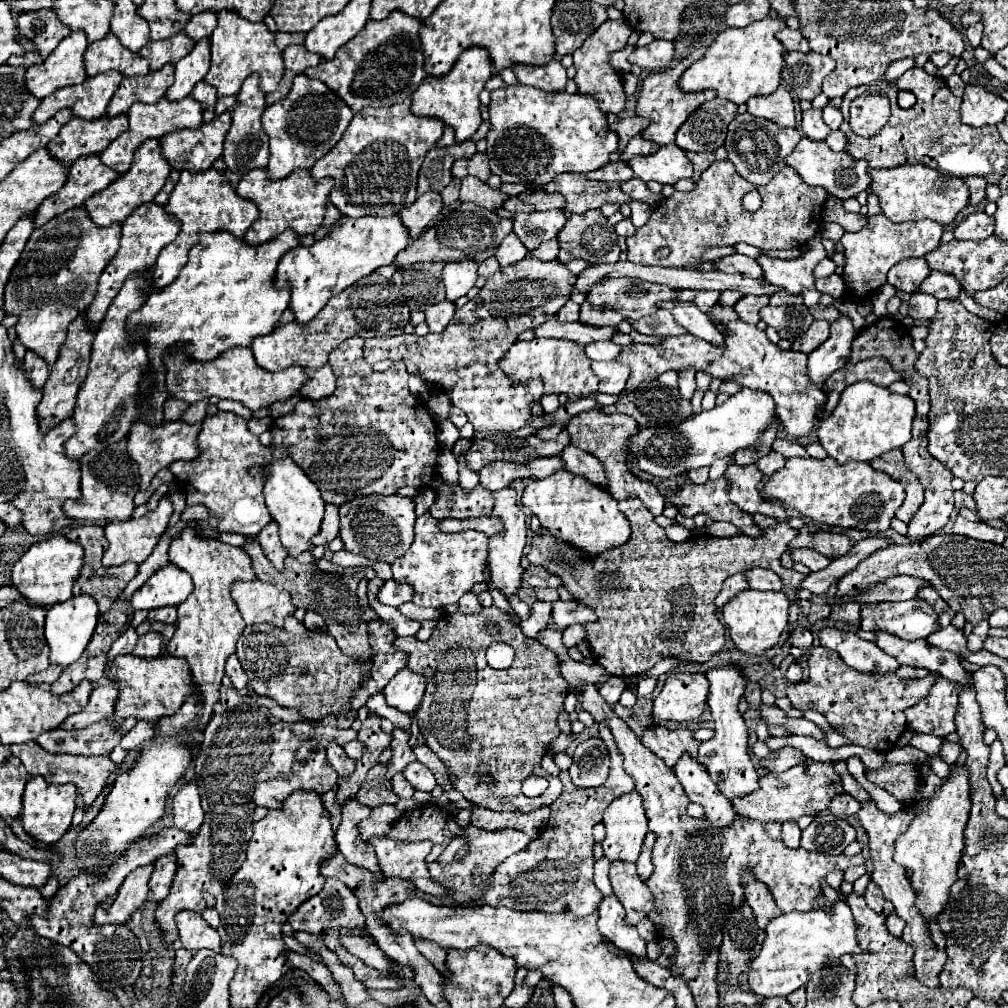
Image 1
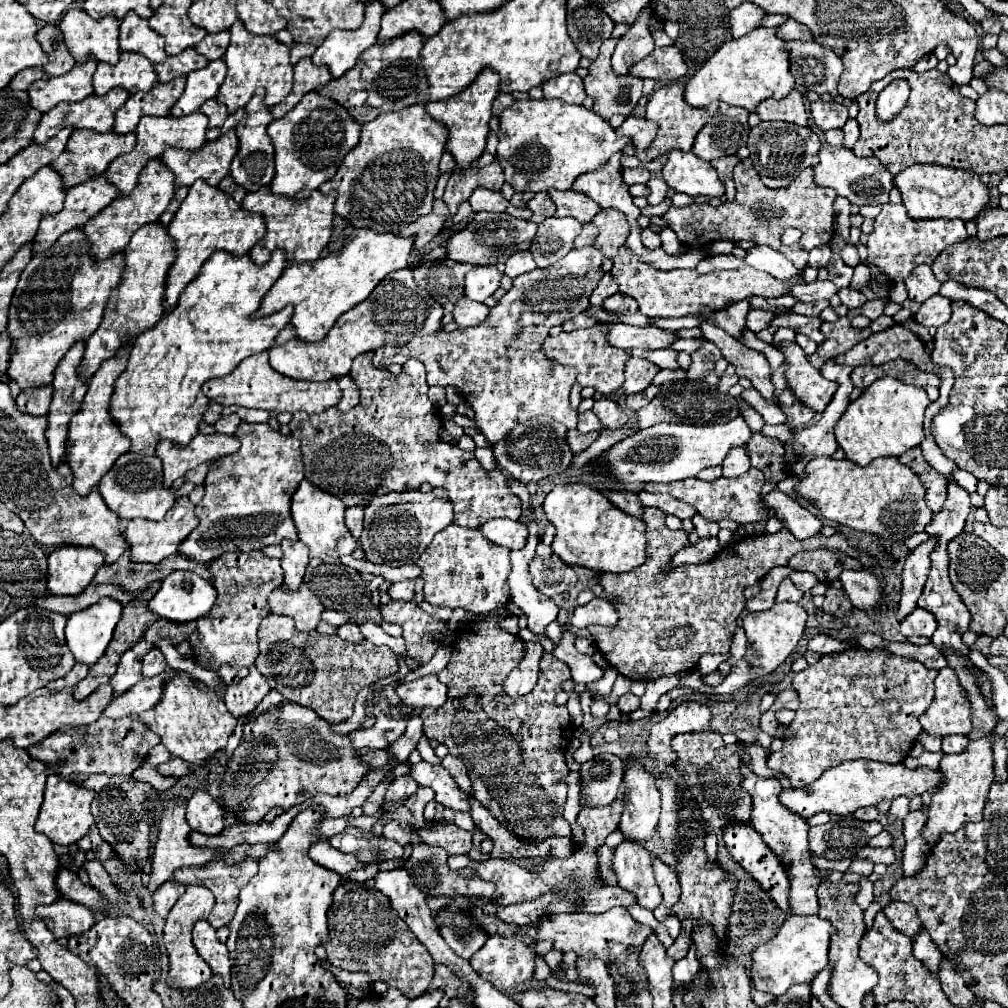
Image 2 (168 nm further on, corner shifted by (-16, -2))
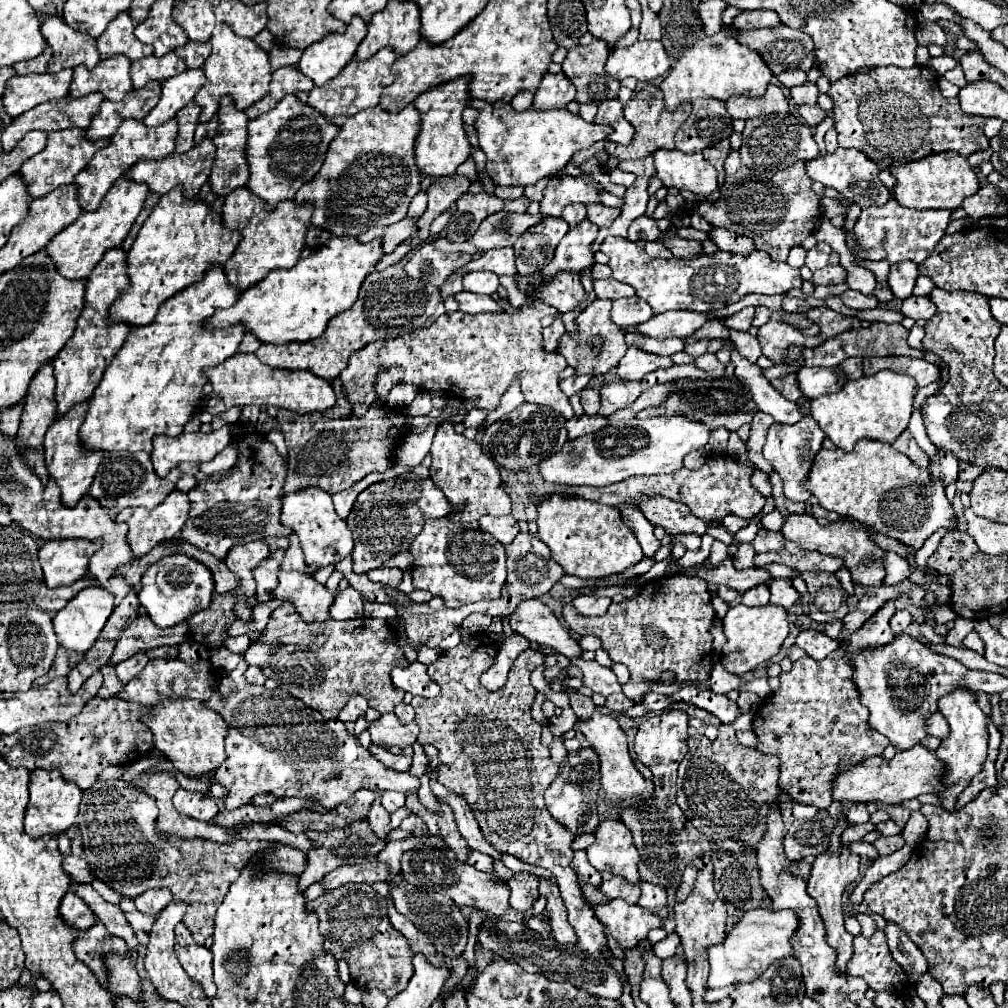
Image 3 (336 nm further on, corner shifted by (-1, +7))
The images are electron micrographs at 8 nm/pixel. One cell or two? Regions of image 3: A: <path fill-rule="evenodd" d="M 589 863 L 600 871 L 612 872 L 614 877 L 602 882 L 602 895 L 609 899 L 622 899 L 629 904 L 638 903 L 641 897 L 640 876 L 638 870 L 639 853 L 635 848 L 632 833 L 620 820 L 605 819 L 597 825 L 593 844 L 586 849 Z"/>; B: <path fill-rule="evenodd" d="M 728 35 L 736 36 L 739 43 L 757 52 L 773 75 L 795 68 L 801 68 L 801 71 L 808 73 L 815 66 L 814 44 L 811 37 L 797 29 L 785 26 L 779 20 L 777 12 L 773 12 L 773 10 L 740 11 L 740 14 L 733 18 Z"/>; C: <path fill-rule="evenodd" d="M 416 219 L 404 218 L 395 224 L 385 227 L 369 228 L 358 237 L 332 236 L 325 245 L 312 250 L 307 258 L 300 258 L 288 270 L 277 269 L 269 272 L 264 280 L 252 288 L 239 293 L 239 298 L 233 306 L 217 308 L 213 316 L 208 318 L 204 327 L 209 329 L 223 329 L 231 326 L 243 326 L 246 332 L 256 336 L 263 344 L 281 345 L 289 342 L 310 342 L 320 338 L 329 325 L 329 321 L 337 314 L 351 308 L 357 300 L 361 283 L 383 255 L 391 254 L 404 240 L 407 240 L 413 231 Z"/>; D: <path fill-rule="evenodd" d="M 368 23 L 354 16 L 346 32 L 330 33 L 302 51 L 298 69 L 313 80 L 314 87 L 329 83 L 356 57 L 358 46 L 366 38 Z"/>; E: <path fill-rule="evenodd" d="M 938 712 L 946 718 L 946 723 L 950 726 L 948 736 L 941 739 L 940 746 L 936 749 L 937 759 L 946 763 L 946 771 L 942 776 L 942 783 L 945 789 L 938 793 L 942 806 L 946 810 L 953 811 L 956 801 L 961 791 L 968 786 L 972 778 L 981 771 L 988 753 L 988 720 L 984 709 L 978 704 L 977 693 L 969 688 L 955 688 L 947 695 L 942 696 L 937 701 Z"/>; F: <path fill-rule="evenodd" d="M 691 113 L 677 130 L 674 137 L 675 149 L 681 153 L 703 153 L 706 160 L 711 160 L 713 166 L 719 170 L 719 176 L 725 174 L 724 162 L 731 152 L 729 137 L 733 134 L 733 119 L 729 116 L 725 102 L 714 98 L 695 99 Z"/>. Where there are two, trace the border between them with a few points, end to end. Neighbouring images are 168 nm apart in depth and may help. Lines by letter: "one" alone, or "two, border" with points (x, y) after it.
A: two, border (614, 877), (621, 875), (629, 882), (639, 883)
B: two, border (781, 23), (774, 27), (754, 29), (731, 28)
C: two, border (356, 237), (361, 242), (377, 238), (380, 241), (381, 250), (384, 254)
D: one
E: one
F: two, border (728, 138), (724, 137), (713, 145), (706, 147), (702, 152)

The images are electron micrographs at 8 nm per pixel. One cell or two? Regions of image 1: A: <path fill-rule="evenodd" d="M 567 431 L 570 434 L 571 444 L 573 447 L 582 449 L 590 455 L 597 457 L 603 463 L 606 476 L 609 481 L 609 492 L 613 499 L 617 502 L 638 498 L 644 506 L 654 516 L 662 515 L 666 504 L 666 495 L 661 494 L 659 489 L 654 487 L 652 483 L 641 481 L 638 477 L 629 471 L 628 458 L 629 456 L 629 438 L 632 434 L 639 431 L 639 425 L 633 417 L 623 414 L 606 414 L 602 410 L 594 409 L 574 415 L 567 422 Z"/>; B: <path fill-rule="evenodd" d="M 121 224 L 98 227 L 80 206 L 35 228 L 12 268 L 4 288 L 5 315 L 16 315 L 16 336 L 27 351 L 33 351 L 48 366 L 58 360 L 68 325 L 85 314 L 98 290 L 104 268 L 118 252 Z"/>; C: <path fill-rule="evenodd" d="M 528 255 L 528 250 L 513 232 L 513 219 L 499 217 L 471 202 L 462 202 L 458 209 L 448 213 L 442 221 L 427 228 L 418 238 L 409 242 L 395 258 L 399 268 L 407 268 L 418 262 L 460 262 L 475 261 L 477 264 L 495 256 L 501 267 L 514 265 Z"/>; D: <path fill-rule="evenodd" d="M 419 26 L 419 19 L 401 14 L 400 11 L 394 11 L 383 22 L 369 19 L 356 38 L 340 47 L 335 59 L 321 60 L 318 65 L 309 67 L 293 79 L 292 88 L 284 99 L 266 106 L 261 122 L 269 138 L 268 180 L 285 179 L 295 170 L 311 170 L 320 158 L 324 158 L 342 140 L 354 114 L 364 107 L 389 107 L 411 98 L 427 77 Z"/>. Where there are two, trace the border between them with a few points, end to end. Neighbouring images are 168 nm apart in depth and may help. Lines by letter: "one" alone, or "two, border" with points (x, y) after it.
A: one
B: one
C: two, border (513, 232), (509, 233), (499, 243), (495, 255)
D: two, border (302, 74), (309, 78), (317, 78), (323, 82), (353, 114)

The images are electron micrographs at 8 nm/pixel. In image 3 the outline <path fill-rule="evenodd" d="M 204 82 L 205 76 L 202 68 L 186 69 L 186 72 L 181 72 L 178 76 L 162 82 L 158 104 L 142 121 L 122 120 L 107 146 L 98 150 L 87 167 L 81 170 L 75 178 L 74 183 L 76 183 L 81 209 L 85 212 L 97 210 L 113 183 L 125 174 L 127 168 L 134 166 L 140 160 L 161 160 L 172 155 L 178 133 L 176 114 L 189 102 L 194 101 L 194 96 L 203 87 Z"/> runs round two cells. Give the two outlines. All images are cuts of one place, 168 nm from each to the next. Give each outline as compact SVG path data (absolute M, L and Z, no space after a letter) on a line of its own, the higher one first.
M202 68L186 69L186 72L181 72L170 80L164 80L159 102L143 118L143 124L153 128L172 120L181 108L194 101L194 96L203 87L204 82Z
M176 117L153 128L145 126L143 121L122 120L117 131L109 139L107 146L98 150L87 164L87 167L81 170L75 178L74 183L76 183L81 209L85 212L97 210L113 183L125 174L127 168L134 166L140 160L161 160L172 155L173 150L175 150L177 133Z

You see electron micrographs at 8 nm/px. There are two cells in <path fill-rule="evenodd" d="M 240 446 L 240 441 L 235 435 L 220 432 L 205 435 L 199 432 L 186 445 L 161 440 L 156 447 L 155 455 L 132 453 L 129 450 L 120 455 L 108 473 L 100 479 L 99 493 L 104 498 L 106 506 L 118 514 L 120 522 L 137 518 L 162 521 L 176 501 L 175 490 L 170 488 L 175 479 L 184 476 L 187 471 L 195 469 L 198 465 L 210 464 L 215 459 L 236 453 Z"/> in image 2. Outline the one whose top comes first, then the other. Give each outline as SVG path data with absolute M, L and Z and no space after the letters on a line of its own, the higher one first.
M199 432L186 445L161 440L156 447L155 456L161 460L163 486L170 488L172 482L184 476L187 471L195 469L198 465L210 464L215 459L236 453L240 446L240 441L235 435L225 435L220 432L212 435Z
M127 451L116 459L115 464L99 481L99 493L106 506L118 514L120 522L132 519L162 521L176 501L175 490L163 486L161 460L155 455L144 455Z

